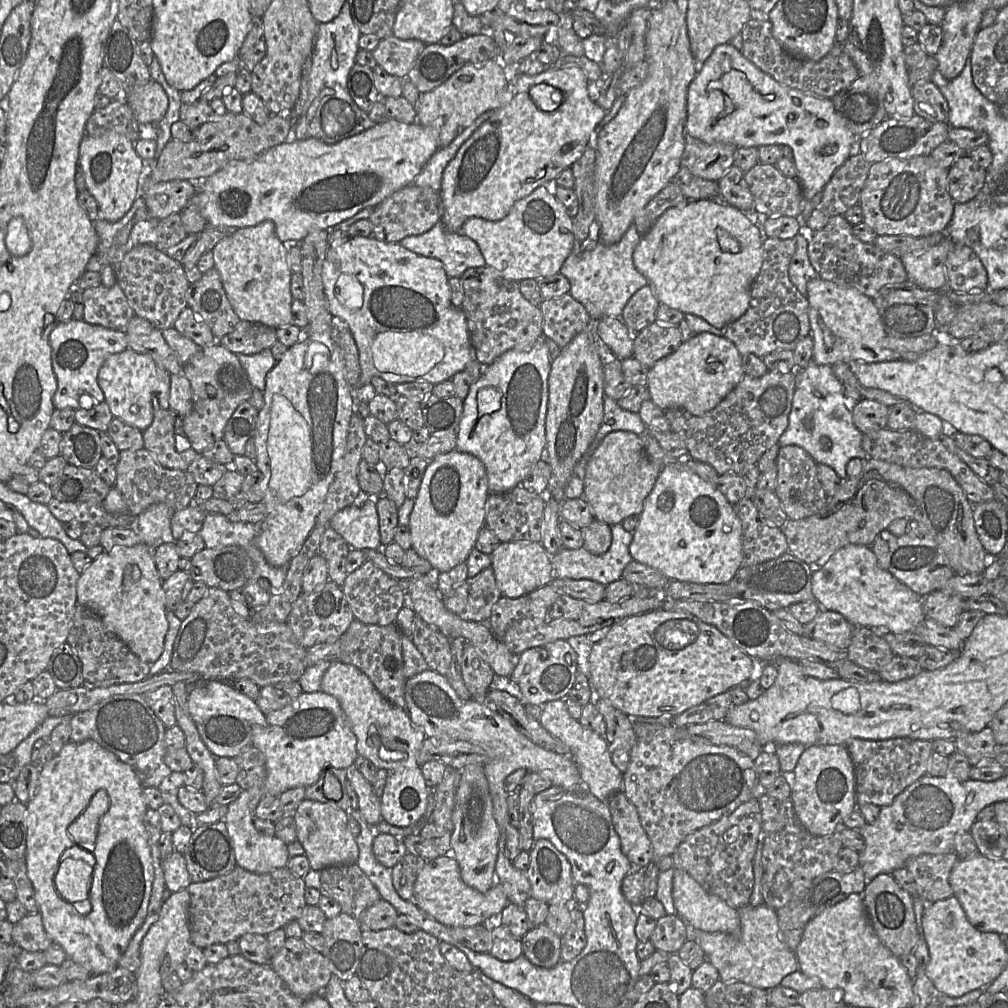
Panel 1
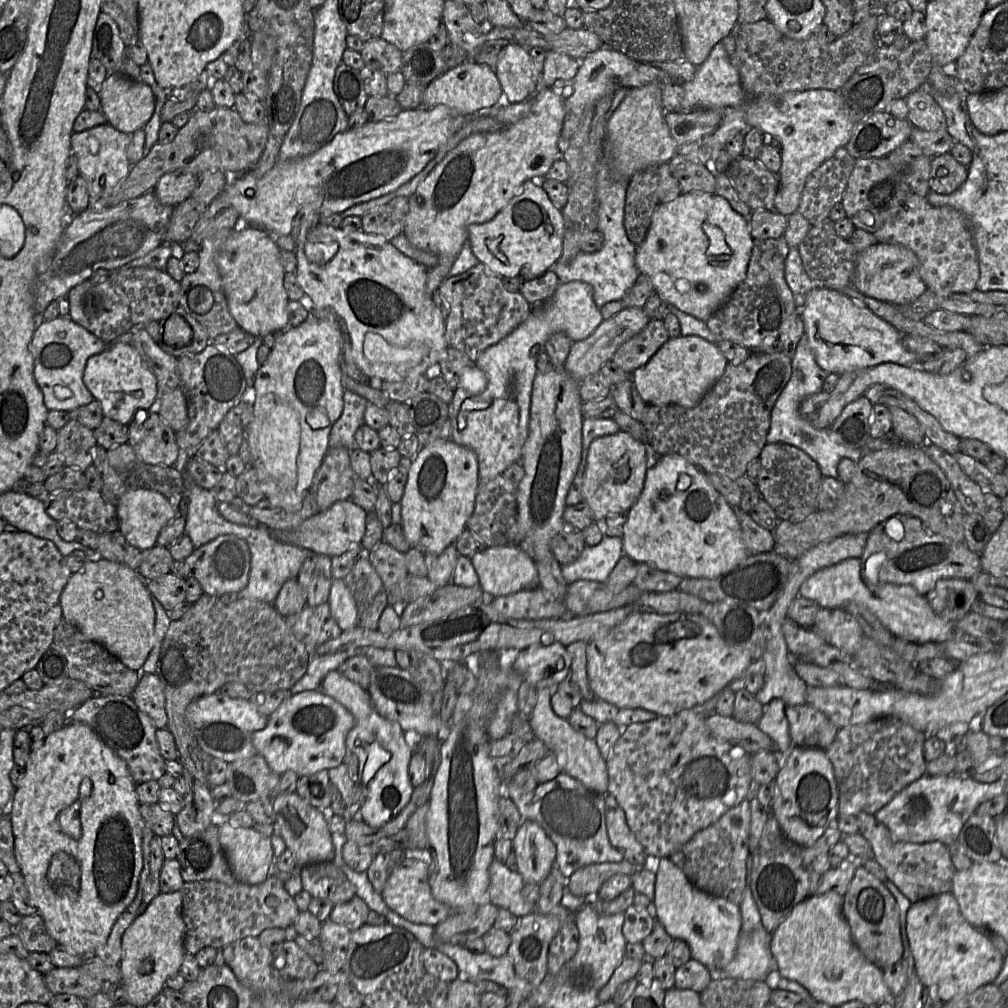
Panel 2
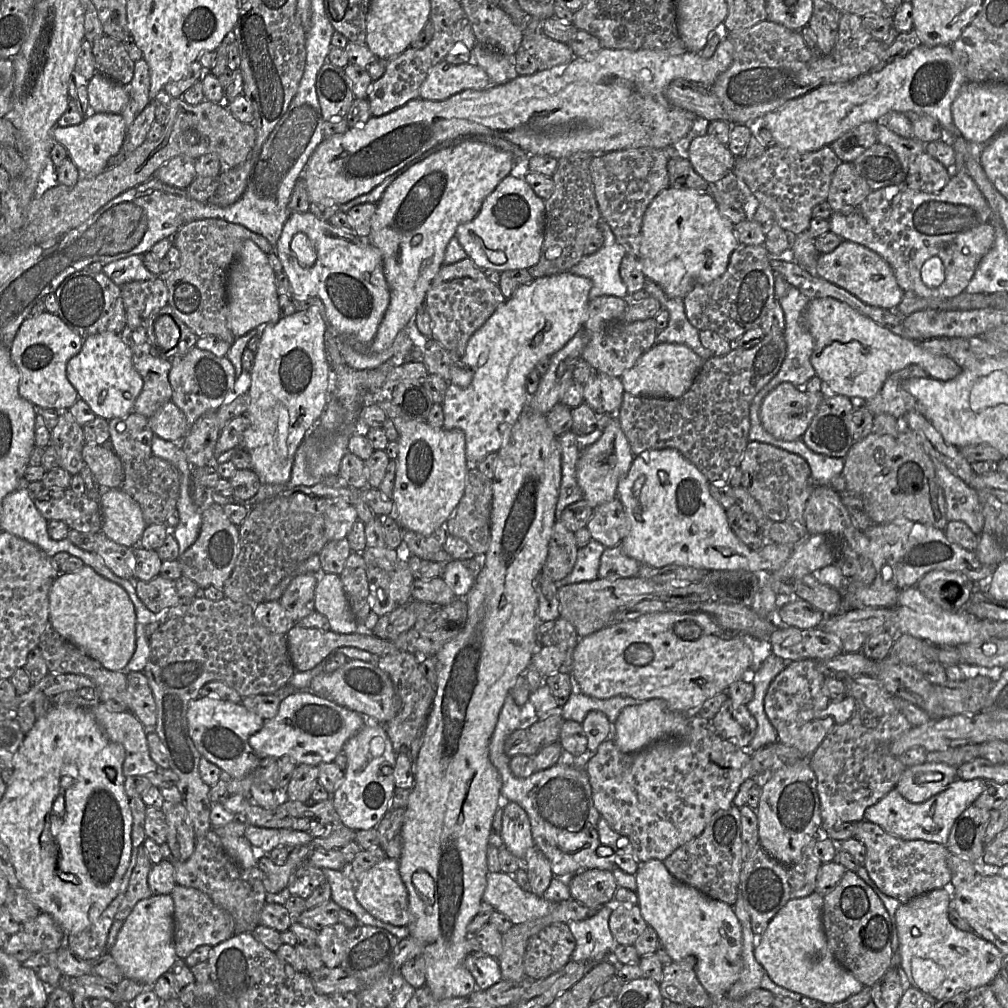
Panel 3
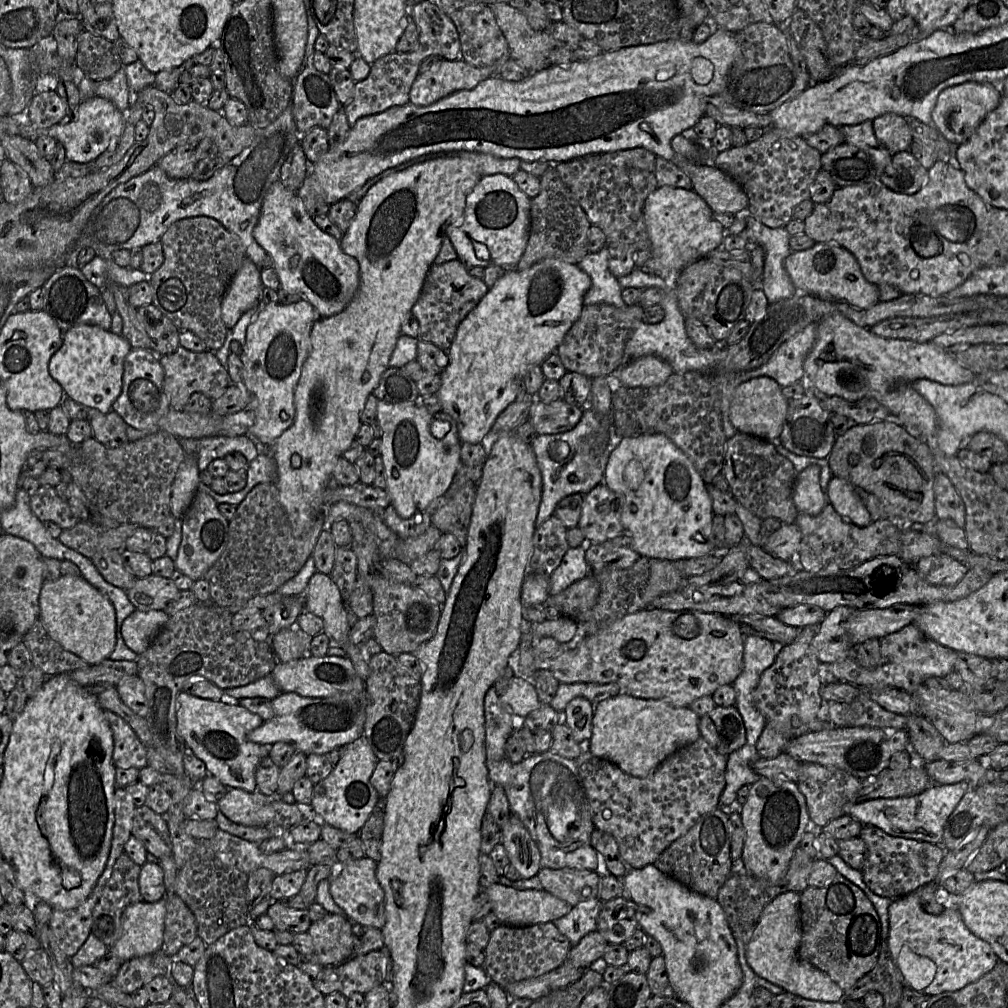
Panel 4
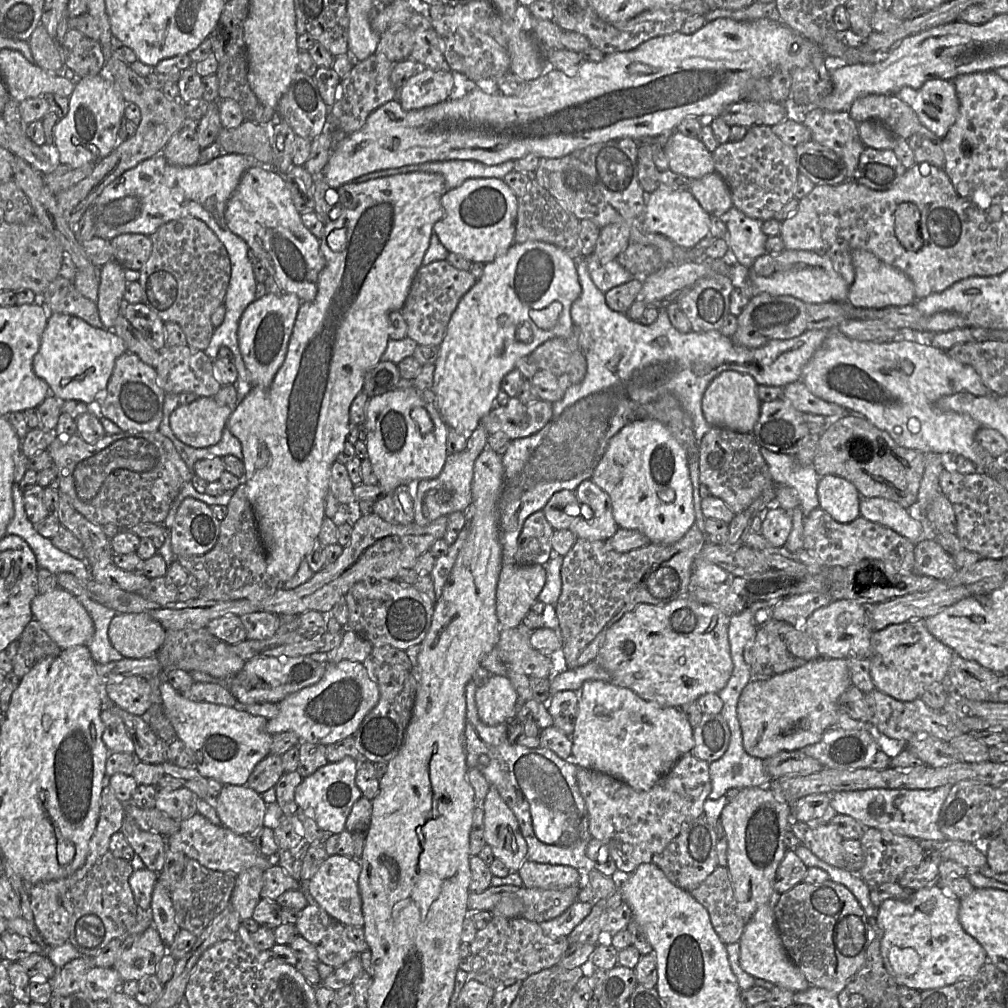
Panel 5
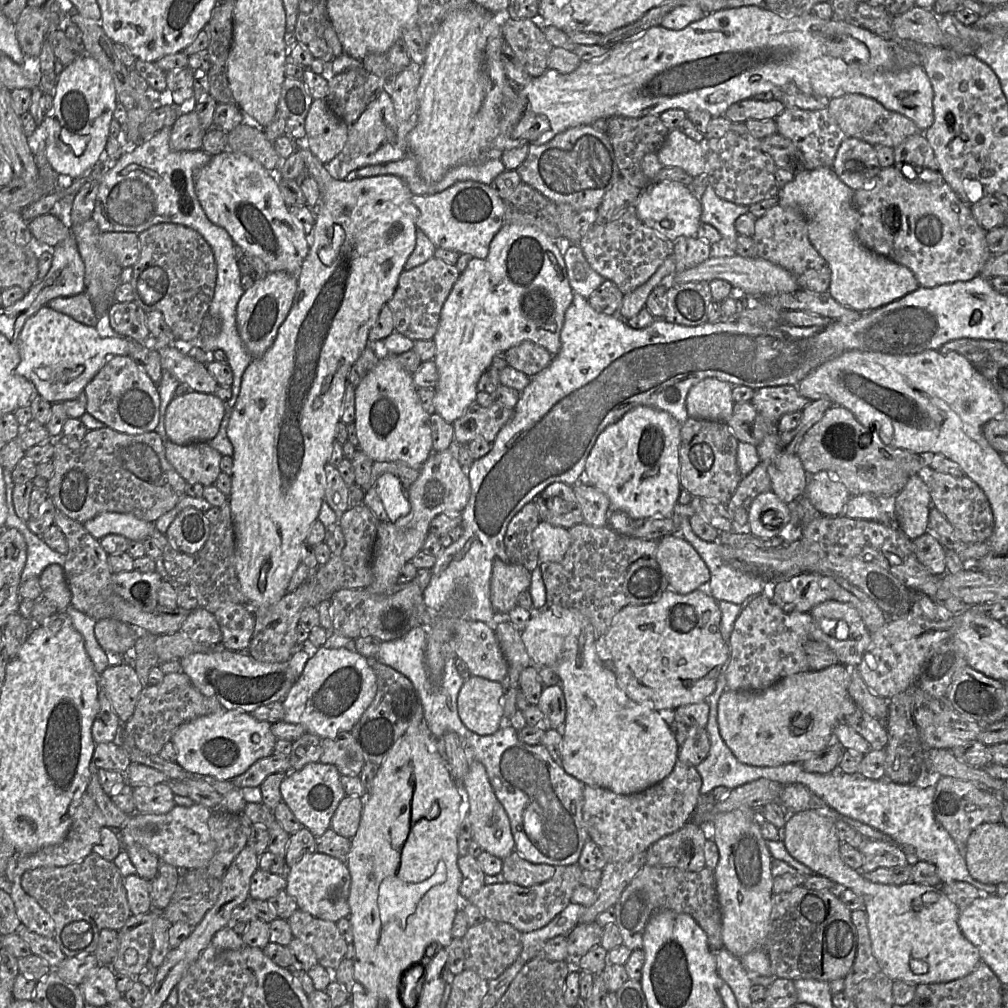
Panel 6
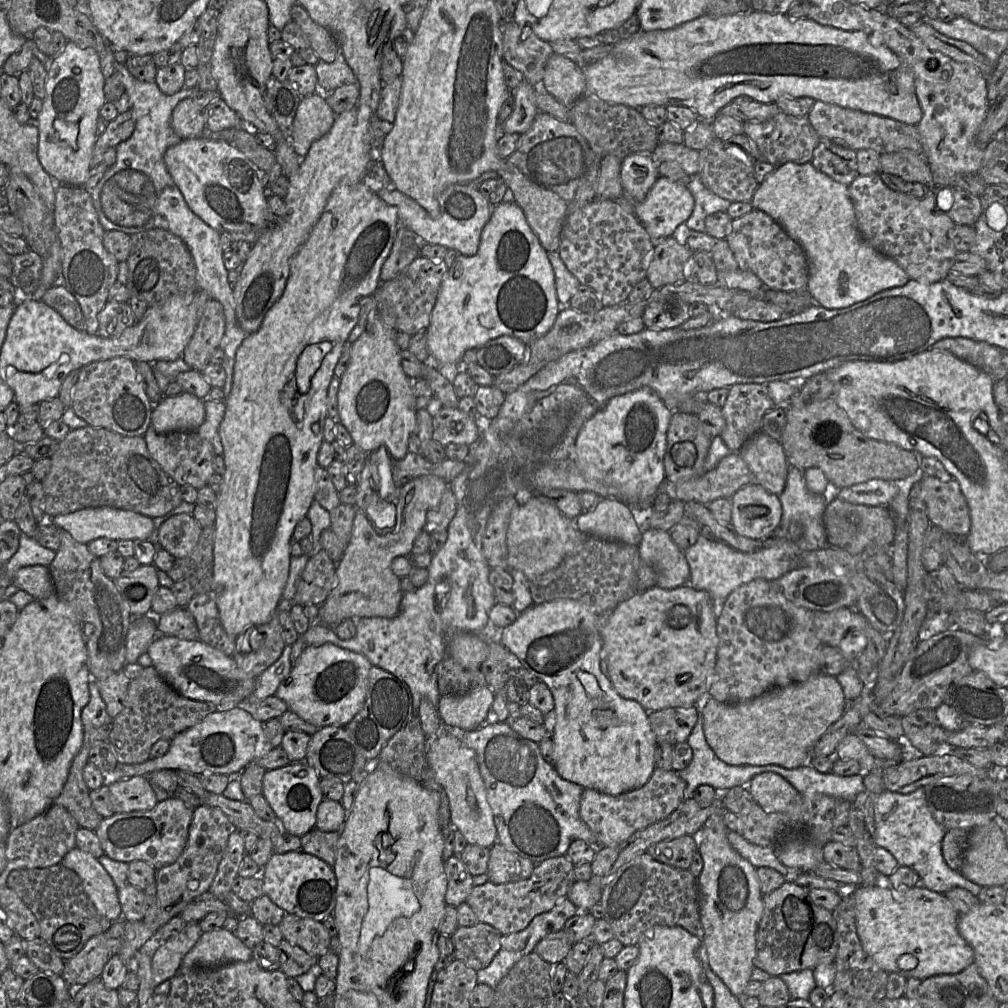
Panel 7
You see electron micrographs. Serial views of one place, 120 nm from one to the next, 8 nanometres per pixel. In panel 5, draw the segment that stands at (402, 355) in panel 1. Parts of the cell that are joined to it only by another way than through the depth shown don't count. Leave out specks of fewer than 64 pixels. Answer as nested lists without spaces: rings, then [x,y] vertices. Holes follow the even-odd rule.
[[[259,164],[243,174],[227,202],[225,219],[229,229],[261,258],[269,276],[274,276],[285,293],[296,294],[302,302],[314,301],[318,277],[325,266],[320,239],[303,224],[283,175],[272,164]]]

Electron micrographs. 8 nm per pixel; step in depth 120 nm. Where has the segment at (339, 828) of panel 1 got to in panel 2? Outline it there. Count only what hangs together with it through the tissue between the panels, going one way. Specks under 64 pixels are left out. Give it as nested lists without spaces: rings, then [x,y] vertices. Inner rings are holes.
[[[297,793],[272,795],[275,833],[280,835],[295,857],[298,867],[321,861],[331,861],[335,856],[333,838],[328,828],[328,811],[322,811]]]

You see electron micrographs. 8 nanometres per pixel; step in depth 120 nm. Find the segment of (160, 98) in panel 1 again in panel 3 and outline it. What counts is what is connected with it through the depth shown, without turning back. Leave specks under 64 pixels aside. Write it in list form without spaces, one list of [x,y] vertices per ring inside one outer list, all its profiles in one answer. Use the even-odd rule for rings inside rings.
[[[96,73],[87,83],[90,108],[95,113],[121,114],[130,101],[127,86],[116,83],[106,76]]]

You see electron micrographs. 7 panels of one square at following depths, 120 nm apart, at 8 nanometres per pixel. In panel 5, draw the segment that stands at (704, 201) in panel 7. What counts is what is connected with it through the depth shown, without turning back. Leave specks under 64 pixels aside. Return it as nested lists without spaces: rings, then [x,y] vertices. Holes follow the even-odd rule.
[[[734,206],[719,218],[727,227],[729,256],[735,262],[750,268],[760,256],[766,254],[768,236],[762,231],[761,221]]]

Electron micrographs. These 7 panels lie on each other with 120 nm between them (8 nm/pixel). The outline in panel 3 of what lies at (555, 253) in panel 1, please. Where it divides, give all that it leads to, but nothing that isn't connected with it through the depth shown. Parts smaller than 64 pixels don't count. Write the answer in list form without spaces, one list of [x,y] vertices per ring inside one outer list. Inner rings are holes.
[[[508,175],[485,198],[475,218],[458,226],[454,237],[479,268],[504,272],[529,269],[538,263],[544,227],[545,201],[524,178]]]

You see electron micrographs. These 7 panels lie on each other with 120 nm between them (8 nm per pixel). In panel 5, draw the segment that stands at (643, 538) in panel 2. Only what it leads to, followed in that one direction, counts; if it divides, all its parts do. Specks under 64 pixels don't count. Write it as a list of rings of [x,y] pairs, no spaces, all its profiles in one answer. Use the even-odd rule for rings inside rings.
[[[630,421],[616,433],[590,480],[609,495],[617,525],[641,532],[651,543],[675,543],[695,524],[686,451],[658,421]],[[776,504],[763,513],[762,536],[775,547],[783,547],[792,530],[791,513]]]

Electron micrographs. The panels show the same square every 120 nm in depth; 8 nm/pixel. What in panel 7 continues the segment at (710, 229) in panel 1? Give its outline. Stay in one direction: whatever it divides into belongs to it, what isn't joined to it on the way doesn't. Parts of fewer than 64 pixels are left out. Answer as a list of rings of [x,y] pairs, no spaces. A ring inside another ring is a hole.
[[[659,176],[644,200],[634,204],[634,212],[654,241],[673,237],[681,224],[691,216],[694,197],[688,187],[682,183]]]

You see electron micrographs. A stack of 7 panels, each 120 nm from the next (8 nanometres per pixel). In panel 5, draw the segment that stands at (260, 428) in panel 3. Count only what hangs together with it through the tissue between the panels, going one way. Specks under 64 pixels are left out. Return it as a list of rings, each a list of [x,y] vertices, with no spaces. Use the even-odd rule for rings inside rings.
[[[267,293],[255,299],[244,310],[240,318],[239,337],[253,387],[267,389],[271,386],[285,360],[297,313],[302,303],[296,294]]]

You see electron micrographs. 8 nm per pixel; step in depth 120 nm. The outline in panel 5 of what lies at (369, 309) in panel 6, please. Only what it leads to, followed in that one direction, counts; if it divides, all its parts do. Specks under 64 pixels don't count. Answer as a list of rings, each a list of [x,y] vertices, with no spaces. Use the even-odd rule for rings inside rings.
[[[409,172],[377,178],[362,183],[347,183],[335,187],[340,191],[340,215],[324,223],[323,236],[320,238],[320,252],[325,259],[325,266],[318,277],[318,291],[312,302],[303,302],[298,310],[294,328],[289,340],[285,360],[276,373],[271,386],[267,389],[252,387],[245,398],[234,409],[228,418],[227,426],[231,433],[241,442],[243,463],[245,465],[245,493],[250,502],[257,524],[259,537],[266,554],[267,573],[278,580],[280,585],[290,580],[297,572],[301,562],[318,541],[318,535],[325,518],[326,495],[329,491],[331,469],[338,454],[343,450],[349,432],[349,409],[354,398],[362,392],[364,376],[382,360],[390,340],[388,334],[388,316],[392,311],[400,311],[409,293],[413,278],[422,266],[427,251],[433,226],[444,216],[441,197],[447,193],[444,177],[440,174],[426,172]]]

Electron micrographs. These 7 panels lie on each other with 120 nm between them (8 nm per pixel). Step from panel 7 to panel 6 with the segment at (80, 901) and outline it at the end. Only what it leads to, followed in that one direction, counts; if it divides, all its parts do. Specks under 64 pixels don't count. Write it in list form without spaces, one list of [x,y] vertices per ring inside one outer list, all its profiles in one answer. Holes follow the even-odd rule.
[[[91,853],[83,860],[64,867],[38,867],[24,872],[22,889],[51,916],[55,924],[53,940],[67,958],[95,953],[100,933],[104,929],[119,931],[133,915],[126,897],[124,877],[113,861]]]

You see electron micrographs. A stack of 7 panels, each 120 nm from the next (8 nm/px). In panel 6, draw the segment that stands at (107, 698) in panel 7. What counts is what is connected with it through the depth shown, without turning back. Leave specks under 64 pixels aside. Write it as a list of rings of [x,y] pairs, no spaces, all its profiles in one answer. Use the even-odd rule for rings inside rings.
[[[121,663],[107,667],[99,674],[99,683],[121,723],[127,722],[144,688],[132,665]]]

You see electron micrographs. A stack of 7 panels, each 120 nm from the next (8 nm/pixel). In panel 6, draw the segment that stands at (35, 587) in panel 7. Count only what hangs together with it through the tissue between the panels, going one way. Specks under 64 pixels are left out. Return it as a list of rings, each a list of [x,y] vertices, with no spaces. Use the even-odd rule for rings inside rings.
[[[57,564],[49,565],[39,576],[39,583],[41,596],[53,603],[59,612],[65,612],[71,603],[71,591],[63,568]]]

